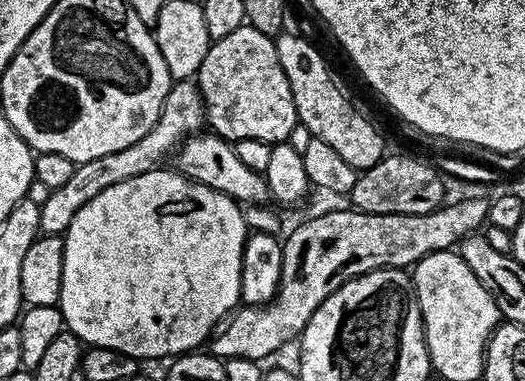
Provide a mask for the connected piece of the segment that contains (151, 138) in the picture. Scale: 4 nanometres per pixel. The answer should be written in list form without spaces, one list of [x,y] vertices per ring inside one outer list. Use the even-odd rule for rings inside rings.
[[[195,79],[175,81],[172,89],[166,94],[166,102],[162,106],[162,114],[158,114],[158,122],[134,142],[134,146],[126,146],[126,150],[118,150],[114,154],[102,154],[102,158],[90,158],[90,162],[77,164],[74,174],[63,186],[51,189],[40,205],[40,231],[46,236],[59,236],[68,231],[70,222],[90,198],[102,194],[109,186],[118,182],[126,182],[126,178],[138,178],[138,174],[153,172],[161,167],[164,159],[171,157],[176,149],[190,136],[195,136],[205,127],[204,99],[200,93],[200,85]]]

